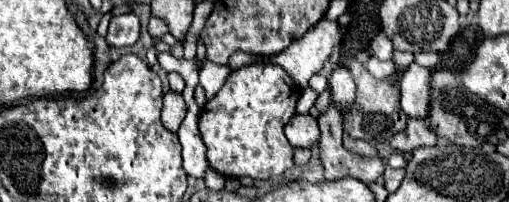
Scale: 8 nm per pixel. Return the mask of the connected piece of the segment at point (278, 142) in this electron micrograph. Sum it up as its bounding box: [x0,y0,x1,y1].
[198,62,300,180]

